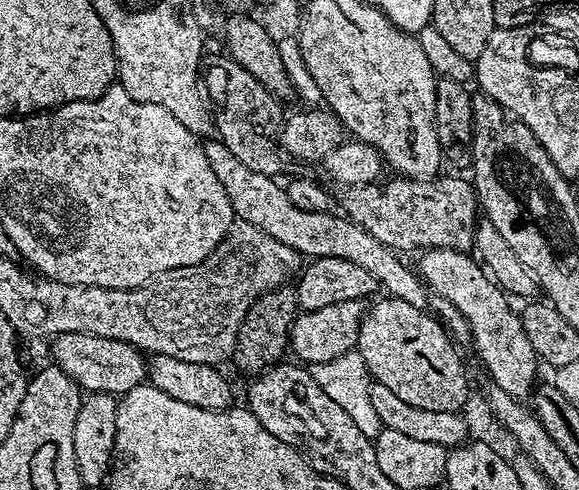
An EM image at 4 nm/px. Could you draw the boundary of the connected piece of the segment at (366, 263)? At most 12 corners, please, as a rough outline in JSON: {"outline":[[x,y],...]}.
{"outline":[[202,144],[234,218],[312,260],[337,257],[388,296],[429,291],[394,250],[330,210],[289,201],[270,174]]}

